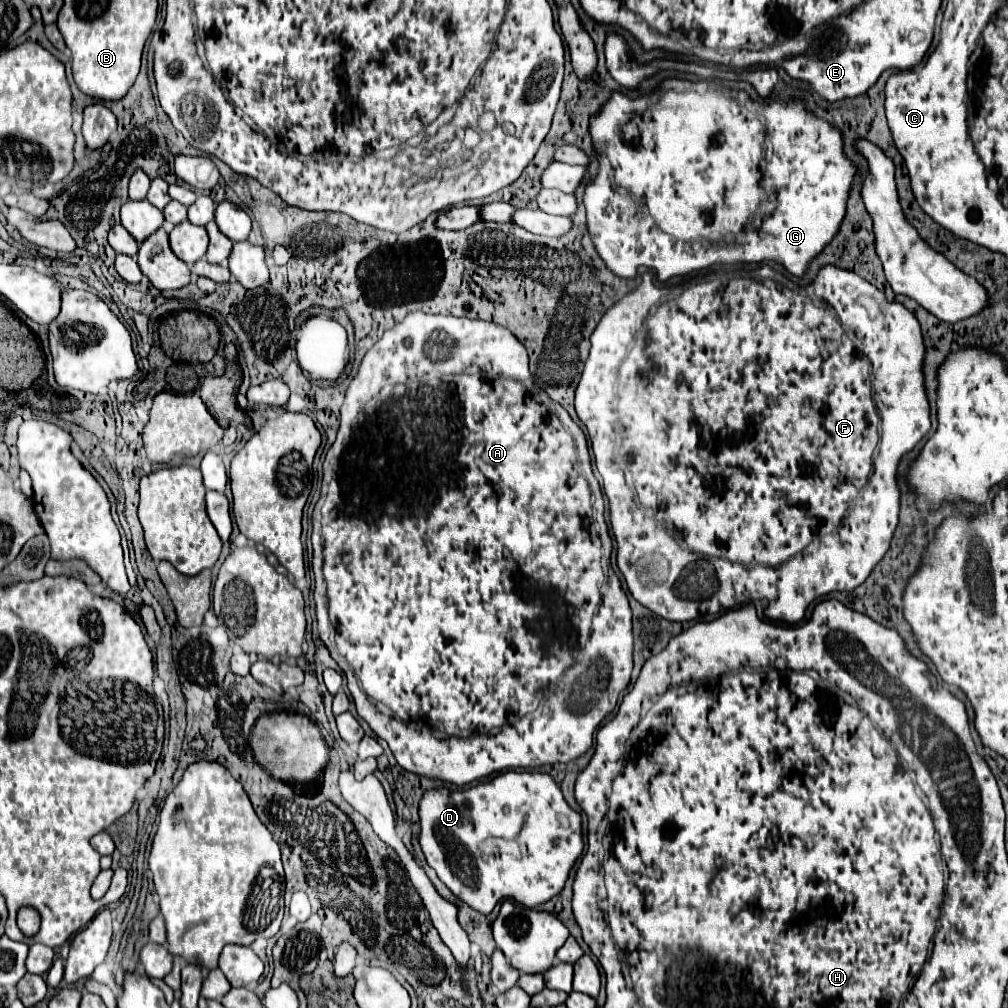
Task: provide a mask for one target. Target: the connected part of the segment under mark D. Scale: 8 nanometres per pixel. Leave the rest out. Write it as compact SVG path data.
M506 771L496 775L492 781L486 783L478 783L474 787L468 789L430 789L424 793L422 801L420 801L420 845L424 851L424 857L428 861L428 865L438 873L440 881L454 893L458 895L464 903L468 903L472 909L482 911L484 915L492 913L492 909L496 907L498 901L504 899L512 899L518 901L526 907L536 907L538 903L544 903L548 899L552 899L554 895L558 895L570 875L570 869L574 867L576 859L580 857L582 849L584 849L584 841L582 841L582 819L576 811L570 809L570 805L564 801L560 787L554 783L554 779L548 773L528 773L528 771Z

